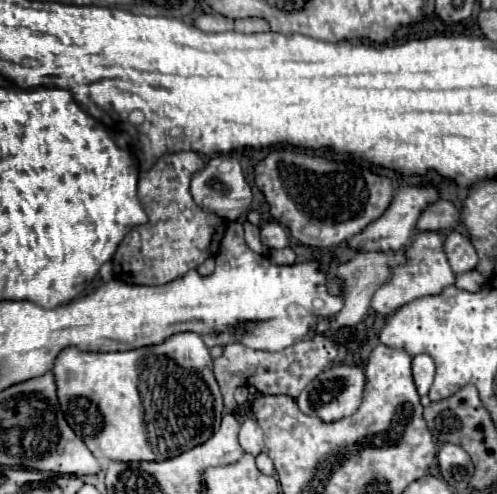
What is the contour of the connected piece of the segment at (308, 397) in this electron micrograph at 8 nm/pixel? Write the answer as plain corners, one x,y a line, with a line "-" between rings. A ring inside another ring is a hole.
333,365
325,369
319,377
315,377
297,397
297,405
307,415
317,415
323,421
337,421
343,419
355,409
359,409
363,399
363,385
365,385
365,373
359,365

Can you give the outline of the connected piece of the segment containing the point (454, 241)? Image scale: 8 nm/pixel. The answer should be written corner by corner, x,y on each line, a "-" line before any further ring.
451,231
449,237
445,239
445,253
447,253
447,259
451,263
451,269
457,275
473,271
479,263
479,255
477,255
475,247
471,245
469,237
465,237
459,231

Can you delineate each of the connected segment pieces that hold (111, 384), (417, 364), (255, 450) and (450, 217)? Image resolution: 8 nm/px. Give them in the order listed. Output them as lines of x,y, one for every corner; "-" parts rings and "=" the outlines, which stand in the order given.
177,333
161,345
123,353
85,353
77,347
67,347
59,353
53,375
67,423
97,459
123,463
165,461
205,443
221,425
223,399
213,377
213,359
197,333
=
417,355
413,357
413,379
417,385
417,391
421,395
429,393
429,387
435,377
435,363
429,355
=
247,419
241,425
239,443
245,449
245,453
251,453
251,455
259,455
261,453
261,449
263,449
263,431
257,425
255,419
=
439,199
437,203
429,205
419,221
417,229
419,231
439,231
439,229
455,229
461,223
461,209
457,209
451,201

